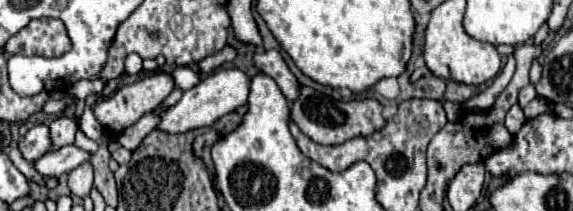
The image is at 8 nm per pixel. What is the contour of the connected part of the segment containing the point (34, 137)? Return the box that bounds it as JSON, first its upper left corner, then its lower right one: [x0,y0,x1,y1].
[20,124,52,162]

